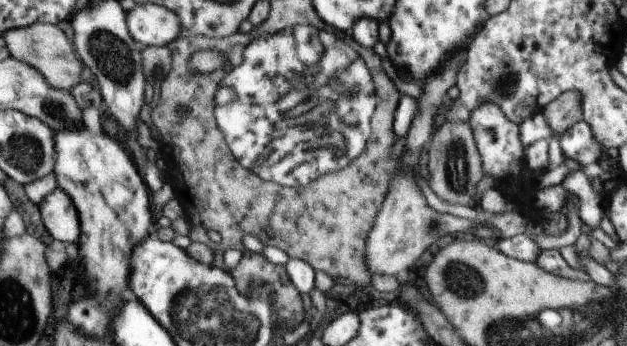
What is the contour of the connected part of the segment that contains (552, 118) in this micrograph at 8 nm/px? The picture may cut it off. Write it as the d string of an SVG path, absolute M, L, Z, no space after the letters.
M577 91L566 92L558 100L554 100L542 115L555 137L560 137L582 120L580 94Z

